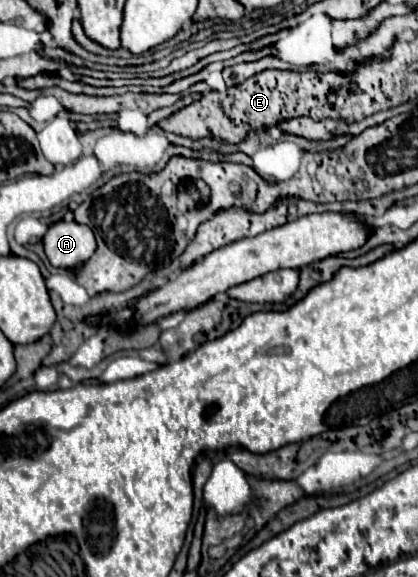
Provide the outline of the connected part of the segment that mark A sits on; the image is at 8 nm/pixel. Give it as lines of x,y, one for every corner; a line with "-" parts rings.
66,220
54,222
44,234
42,242
50,264
68,270
74,270
88,260
96,248
94,234
88,226

